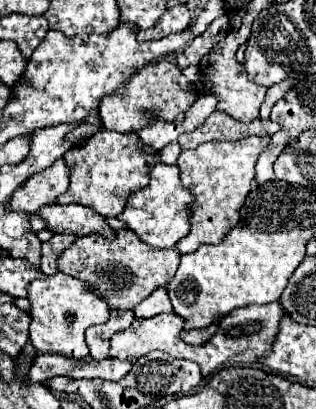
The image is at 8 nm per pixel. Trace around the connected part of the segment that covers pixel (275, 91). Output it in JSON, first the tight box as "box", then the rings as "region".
{"box":[260,79,292,119],"region":[[[284,79],[284,81],[280,81],[280,83],[274,84],[267,89],[266,99],[264,99],[262,107],[260,107],[260,119],[268,119],[270,117],[270,109],[272,109],[277,101],[284,97],[286,94],[285,90],[288,91],[290,87],[292,87],[292,81],[290,79]]]}

